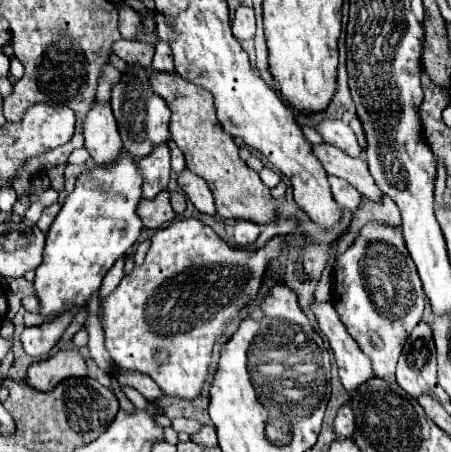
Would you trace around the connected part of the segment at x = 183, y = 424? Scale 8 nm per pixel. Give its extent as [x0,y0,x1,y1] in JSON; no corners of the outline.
[173,418,201,436]

